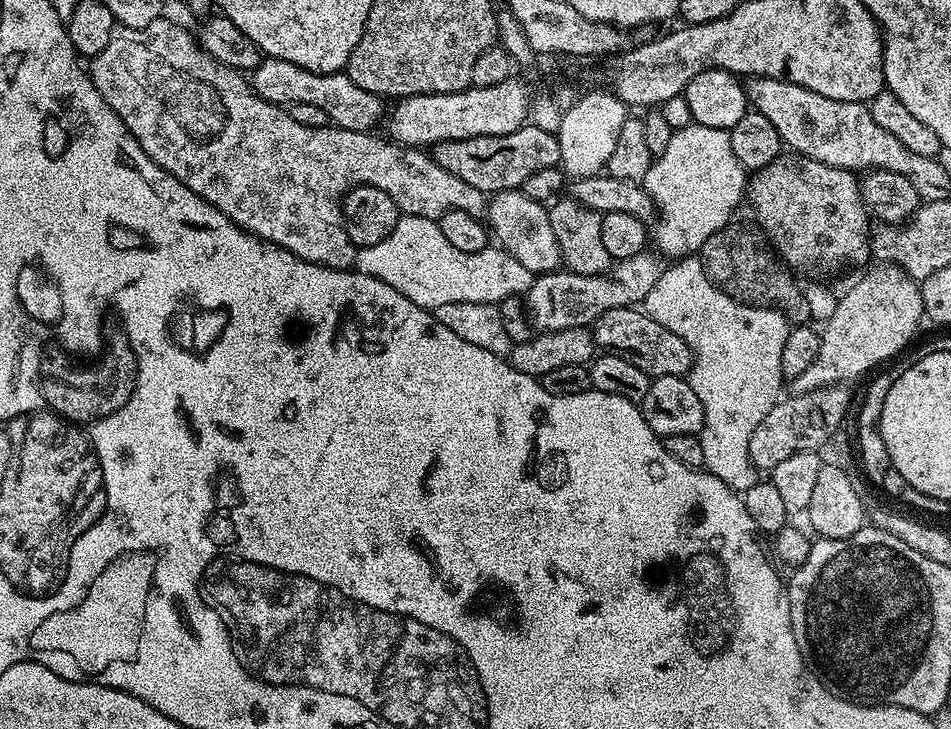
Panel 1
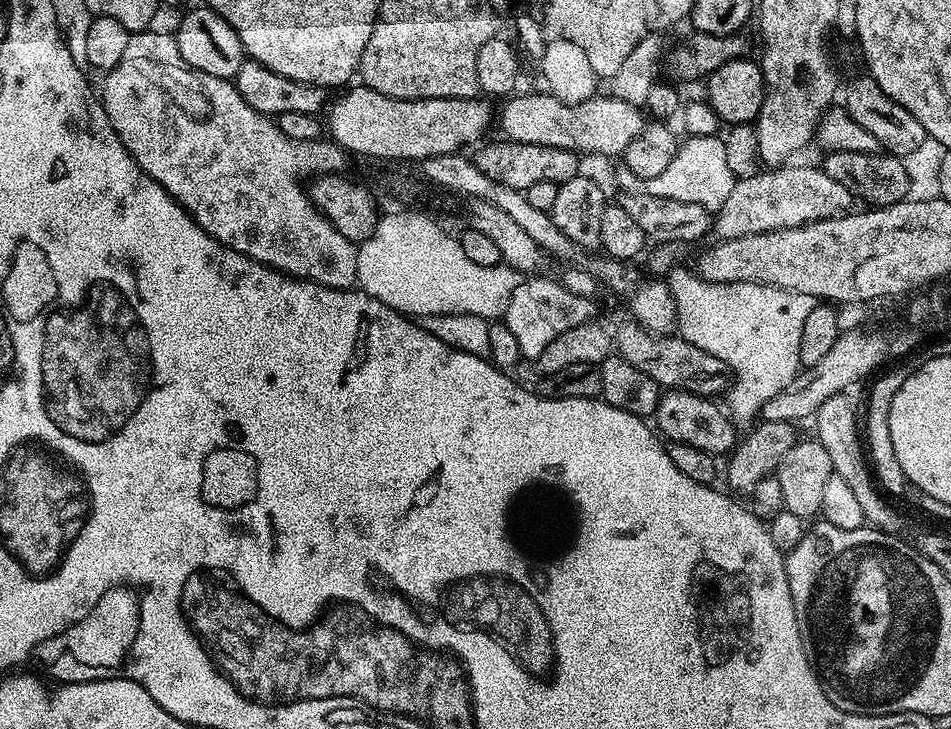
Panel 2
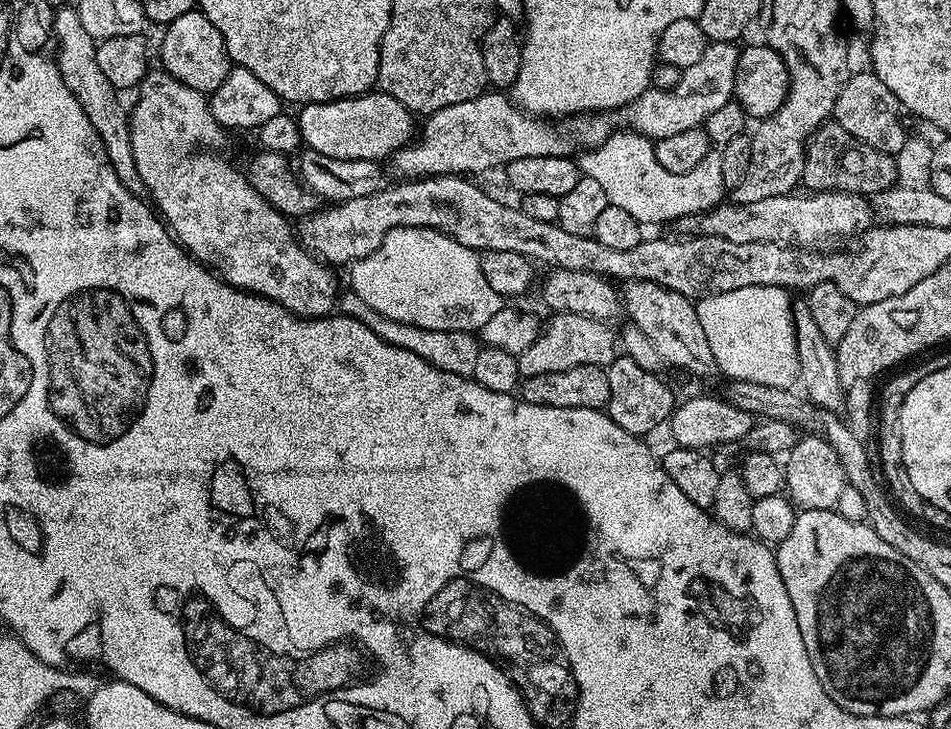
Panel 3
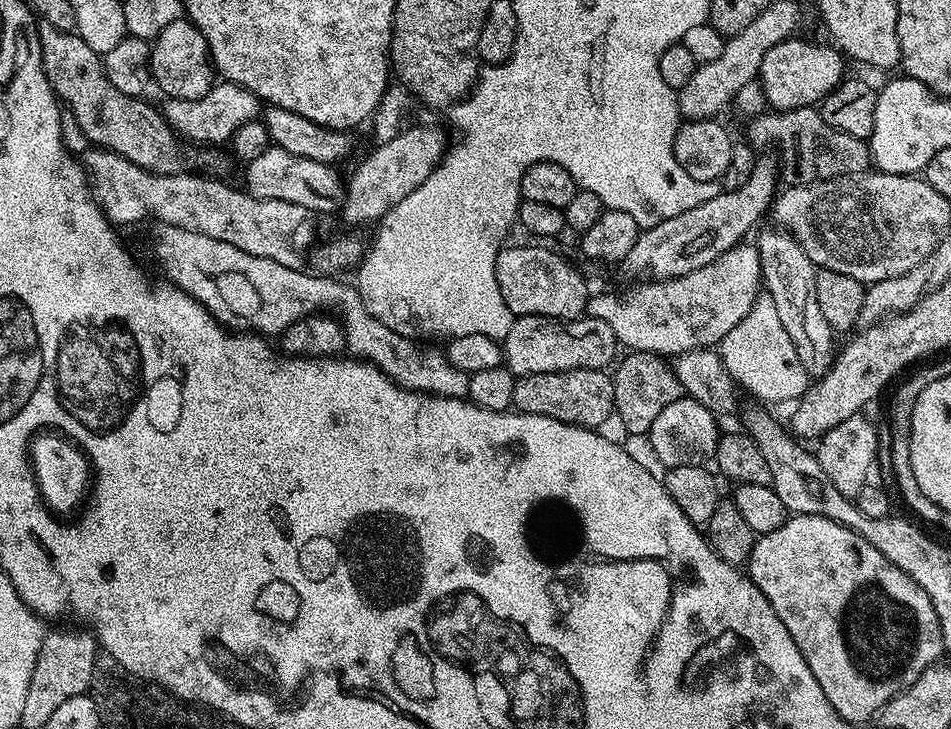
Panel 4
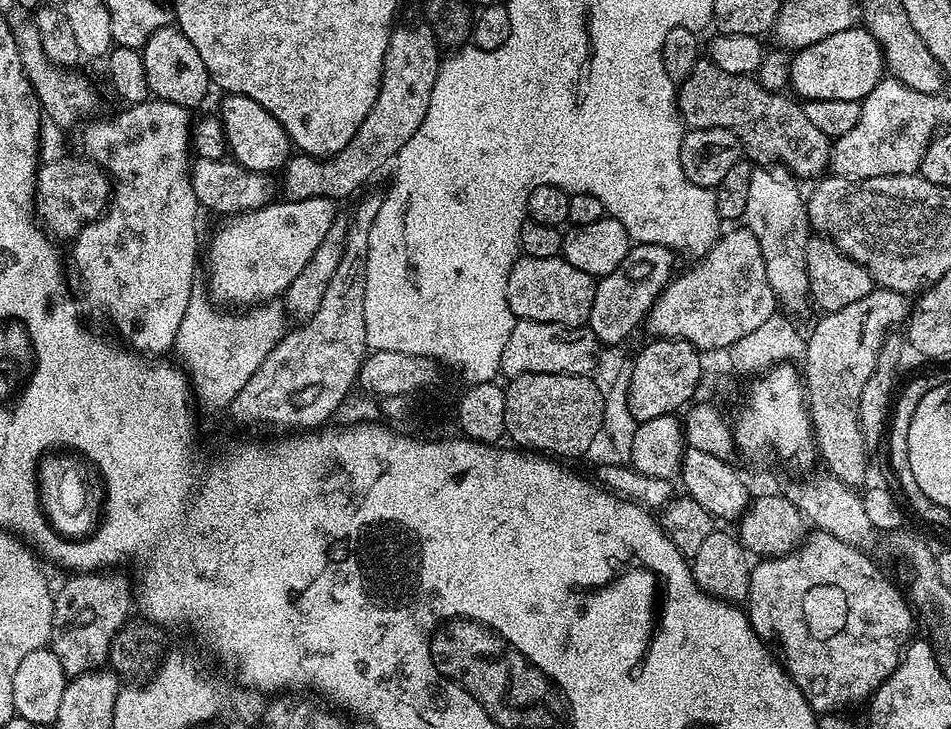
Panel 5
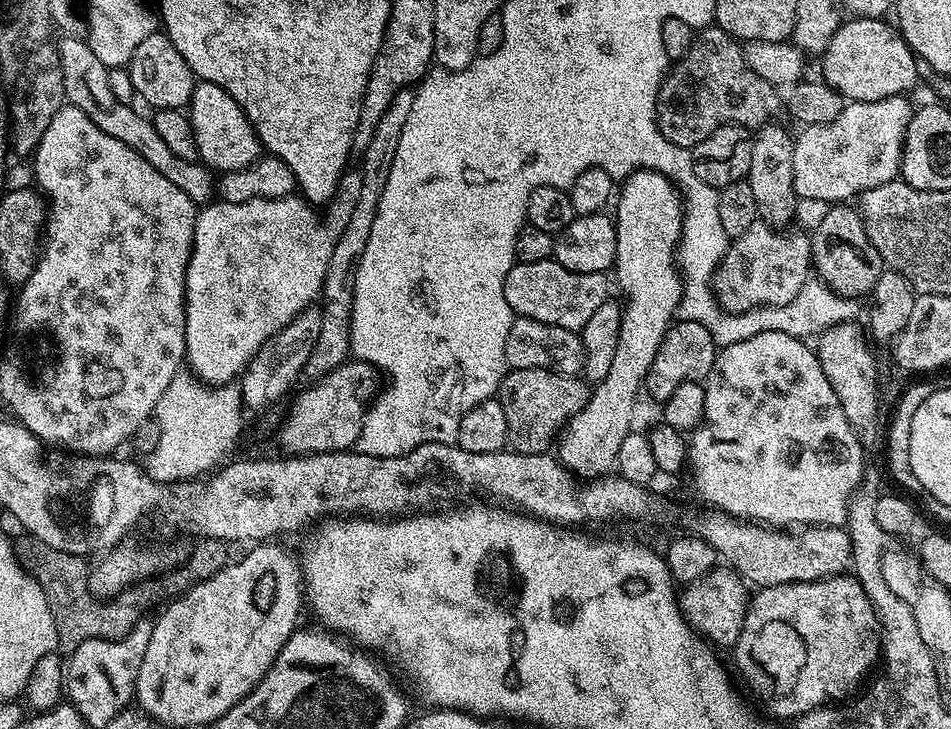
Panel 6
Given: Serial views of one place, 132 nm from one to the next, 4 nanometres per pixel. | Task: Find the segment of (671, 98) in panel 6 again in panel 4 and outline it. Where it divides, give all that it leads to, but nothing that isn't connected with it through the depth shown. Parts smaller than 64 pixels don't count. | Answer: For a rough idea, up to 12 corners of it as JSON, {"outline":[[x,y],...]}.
{"outline":[[815,107],[765,110],[747,139],[785,185],[869,171],[867,143]]}

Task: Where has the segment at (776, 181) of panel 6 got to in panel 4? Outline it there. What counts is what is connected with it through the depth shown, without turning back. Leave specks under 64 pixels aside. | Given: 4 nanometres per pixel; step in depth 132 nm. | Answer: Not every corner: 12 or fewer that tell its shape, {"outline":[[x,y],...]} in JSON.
{"outline":[[787,230],[754,240],[762,288],[798,362],[819,378],[838,351],[818,269]]}

